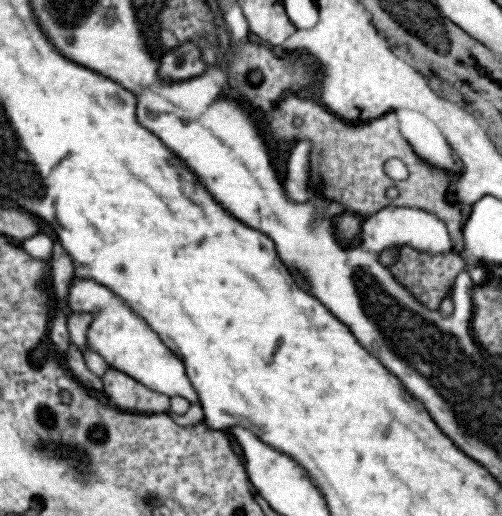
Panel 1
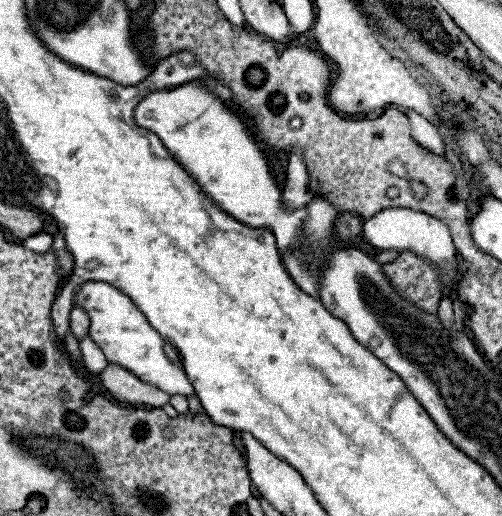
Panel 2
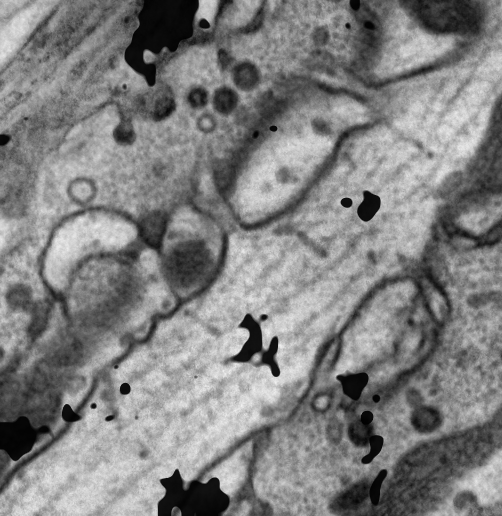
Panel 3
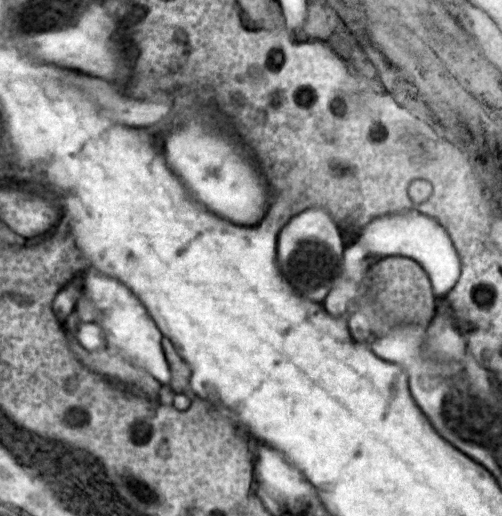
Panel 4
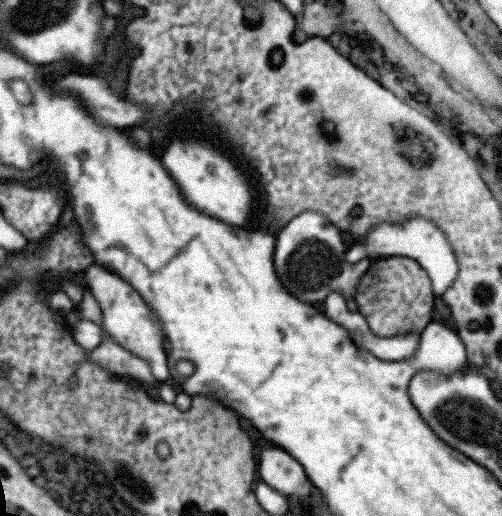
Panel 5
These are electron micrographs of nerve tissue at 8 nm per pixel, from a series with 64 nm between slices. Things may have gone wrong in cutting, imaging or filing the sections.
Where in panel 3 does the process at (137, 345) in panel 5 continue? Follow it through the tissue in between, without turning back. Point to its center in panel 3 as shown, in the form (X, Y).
(373, 335)

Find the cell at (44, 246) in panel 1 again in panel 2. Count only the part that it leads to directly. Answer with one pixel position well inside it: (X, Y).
(42, 243)

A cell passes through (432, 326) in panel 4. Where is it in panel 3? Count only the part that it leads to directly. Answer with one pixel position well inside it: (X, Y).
(54, 322)

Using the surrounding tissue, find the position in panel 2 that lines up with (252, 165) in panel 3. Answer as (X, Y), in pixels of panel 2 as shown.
(249, 165)

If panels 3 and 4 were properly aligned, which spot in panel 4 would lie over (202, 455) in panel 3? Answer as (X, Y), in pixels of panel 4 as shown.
(299, 455)

